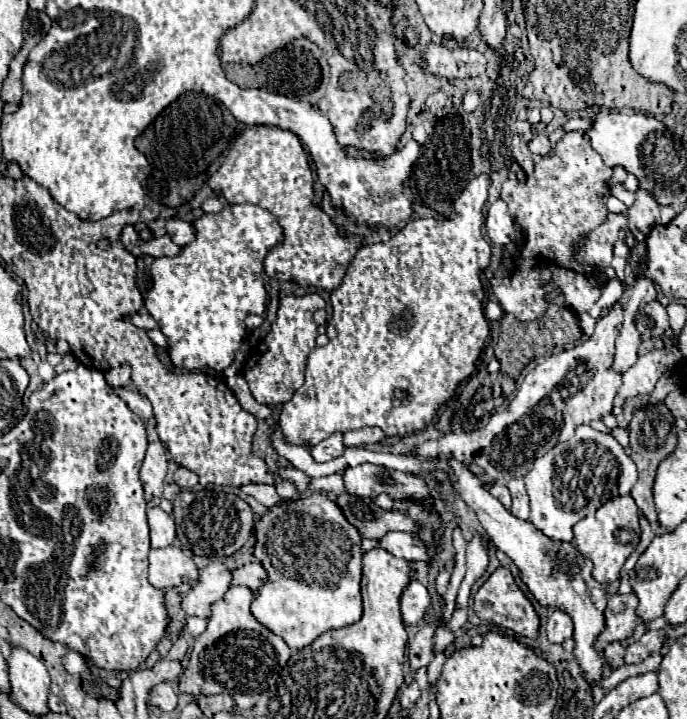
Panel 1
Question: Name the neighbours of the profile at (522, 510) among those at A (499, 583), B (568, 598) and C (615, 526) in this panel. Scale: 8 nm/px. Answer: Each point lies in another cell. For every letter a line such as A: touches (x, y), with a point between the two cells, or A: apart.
A: apart
B: touches (516, 516)
C: apart

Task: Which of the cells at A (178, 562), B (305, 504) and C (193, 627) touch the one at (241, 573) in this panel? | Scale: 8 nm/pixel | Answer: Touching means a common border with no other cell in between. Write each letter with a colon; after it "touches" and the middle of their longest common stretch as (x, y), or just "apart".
A: apart
B: touches (265, 572)
C: apart

